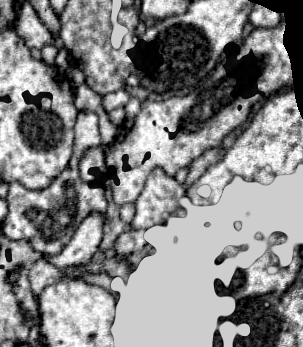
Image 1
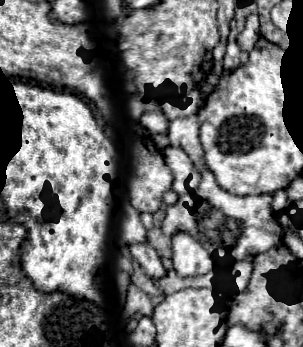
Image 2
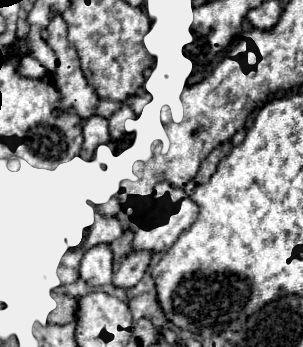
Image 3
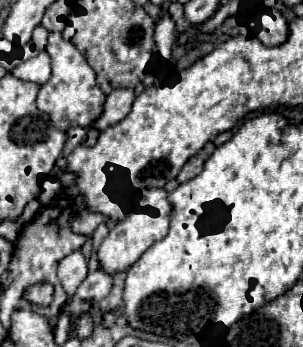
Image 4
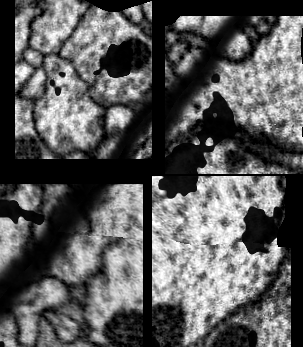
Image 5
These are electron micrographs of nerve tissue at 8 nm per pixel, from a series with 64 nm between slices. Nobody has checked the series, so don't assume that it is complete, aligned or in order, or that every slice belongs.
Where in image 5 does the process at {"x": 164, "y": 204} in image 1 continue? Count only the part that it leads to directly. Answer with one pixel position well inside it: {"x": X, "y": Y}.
{"x": 78, "y": 247}

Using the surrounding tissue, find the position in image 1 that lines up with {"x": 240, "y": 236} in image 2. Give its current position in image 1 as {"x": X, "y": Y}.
{"x": 38, "y": 232}

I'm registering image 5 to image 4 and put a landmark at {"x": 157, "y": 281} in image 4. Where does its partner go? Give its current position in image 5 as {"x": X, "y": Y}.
{"x": 131, "y": 296}

